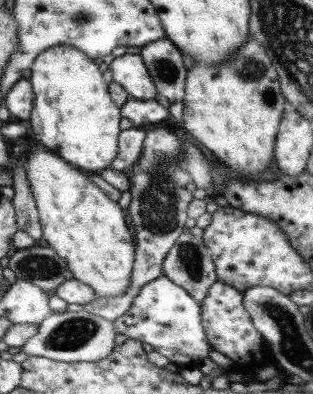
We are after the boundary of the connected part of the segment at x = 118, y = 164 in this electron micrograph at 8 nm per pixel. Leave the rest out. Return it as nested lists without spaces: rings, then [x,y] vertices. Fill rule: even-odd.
[[[131,127],[121,131],[119,140],[119,155],[116,160],[108,167],[110,170],[123,171],[133,167],[140,159],[144,150],[144,140],[147,138],[147,132],[139,127]]]

